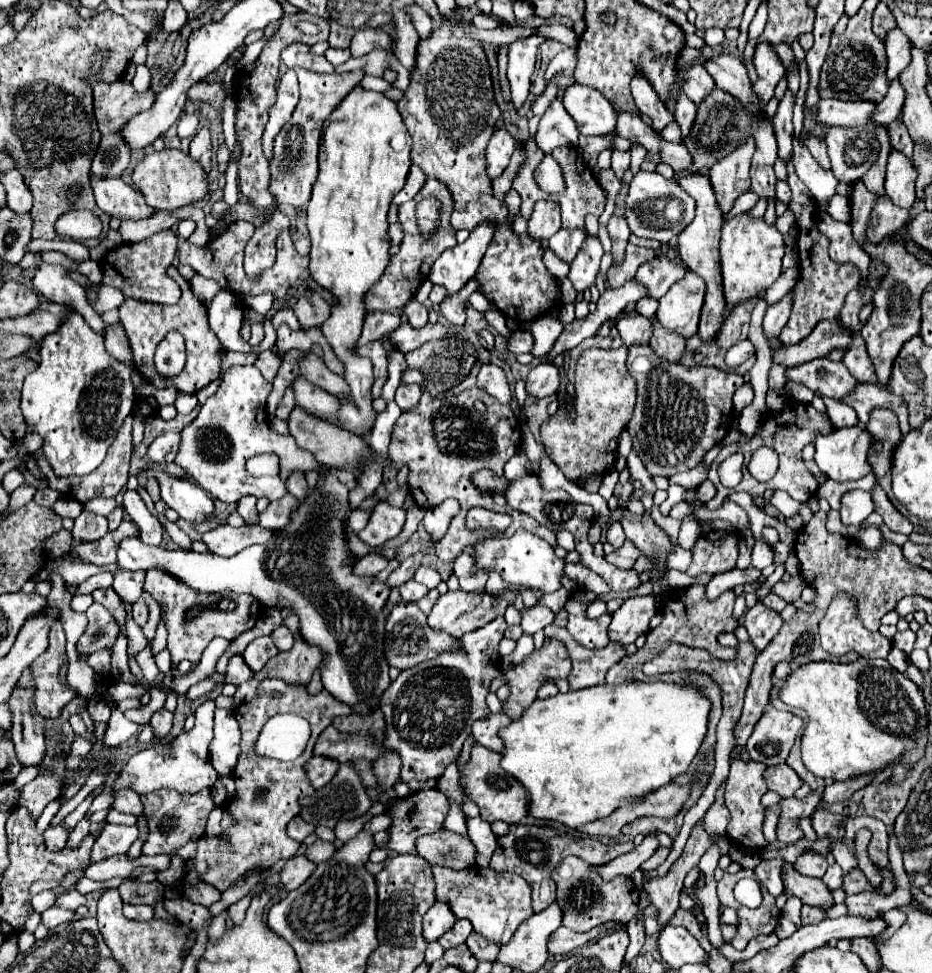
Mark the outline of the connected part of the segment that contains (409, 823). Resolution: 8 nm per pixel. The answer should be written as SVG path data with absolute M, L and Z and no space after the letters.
M427 789L427 791L413 791L411 795L397 799L389 809L387 815L391 817L391 827L389 827L389 841L387 847L397 851L397 853L417 853L415 851L415 841L425 835L425 833L435 833L443 829L443 821L449 815L451 803L449 799L437 791L437 789Z

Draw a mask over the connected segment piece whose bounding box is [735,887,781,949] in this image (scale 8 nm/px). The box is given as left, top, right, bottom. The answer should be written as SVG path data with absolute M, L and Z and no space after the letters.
M763 887L763 903L757 909L747 909L735 901L735 911L739 915L737 935L735 935L735 949L745 949L749 939L761 933L773 933L781 911L775 905L775 897Z

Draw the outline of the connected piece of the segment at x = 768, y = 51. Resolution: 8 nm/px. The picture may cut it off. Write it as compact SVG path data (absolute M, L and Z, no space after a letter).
M767 41L757 43L753 65L755 65L757 75L759 75L759 79L753 83L753 91L757 91L757 95L763 103L769 103L769 99L773 97L775 85L785 75L785 65L781 63L773 45Z

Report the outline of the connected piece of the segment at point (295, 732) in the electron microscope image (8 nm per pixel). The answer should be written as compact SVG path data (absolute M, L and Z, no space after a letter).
M289 713L287 715L275 715L263 727L263 735L259 737L259 749L257 751L259 751L259 755L273 757L279 761L295 761L305 751L309 735L311 735L309 723L303 717L289 715Z

